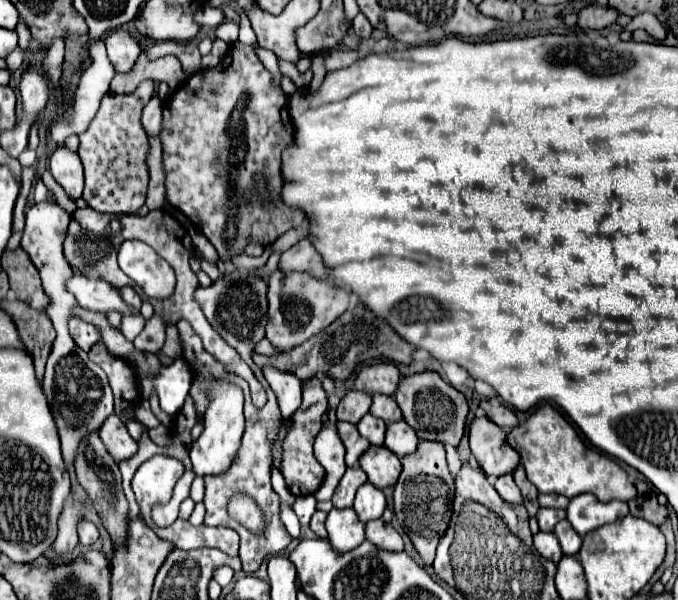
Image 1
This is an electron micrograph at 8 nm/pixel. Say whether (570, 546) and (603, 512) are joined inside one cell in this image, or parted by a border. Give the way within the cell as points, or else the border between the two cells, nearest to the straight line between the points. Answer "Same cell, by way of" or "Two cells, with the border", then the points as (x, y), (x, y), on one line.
Two cells, with the border (565, 516), (568, 518), (568, 521), (570, 521), (570, 523), (572, 524), (572, 527), (583, 538)

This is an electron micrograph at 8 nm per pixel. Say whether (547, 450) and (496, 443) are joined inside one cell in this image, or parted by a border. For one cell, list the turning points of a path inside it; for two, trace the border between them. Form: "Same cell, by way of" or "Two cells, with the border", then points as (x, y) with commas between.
Two cells, with the border (506, 431), (506, 439), (507, 442), (510, 444), (510, 447), (513, 447), (520, 454), (519, 464)

